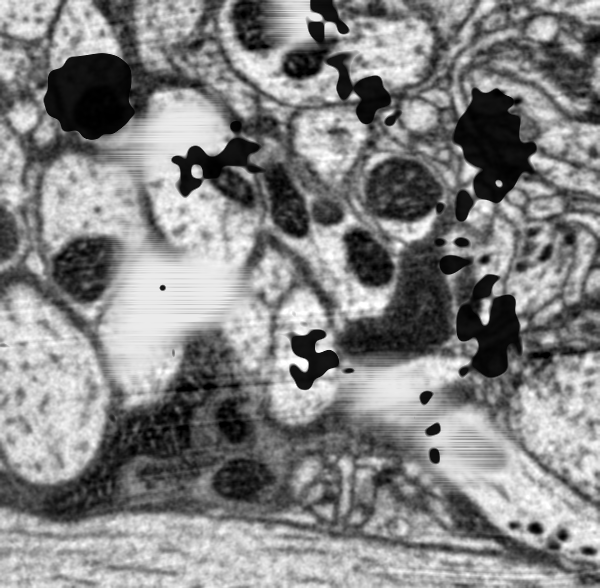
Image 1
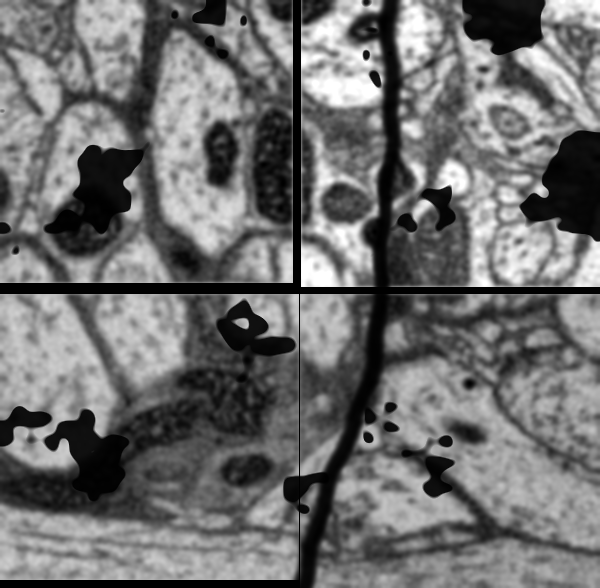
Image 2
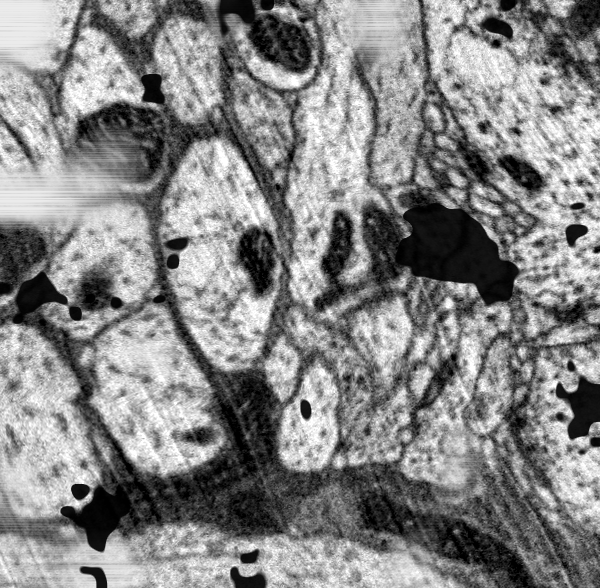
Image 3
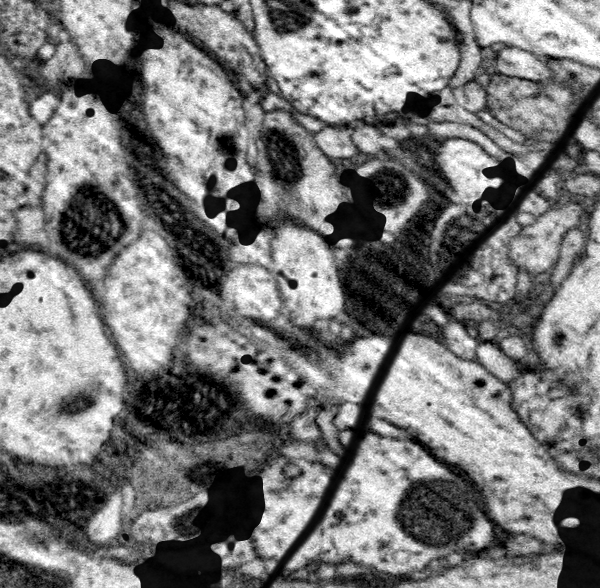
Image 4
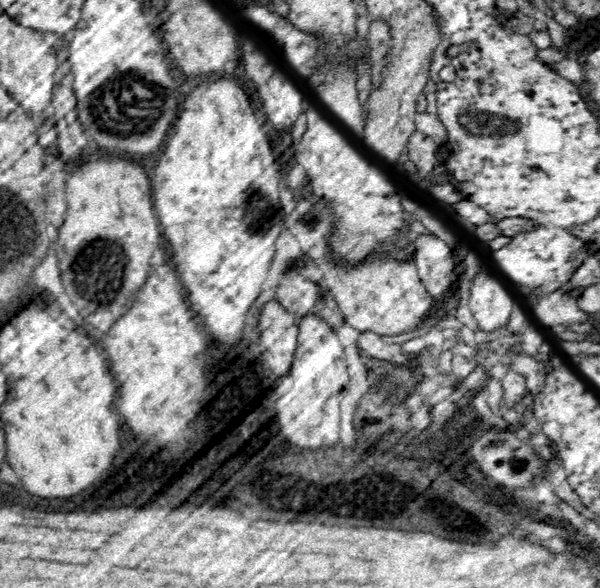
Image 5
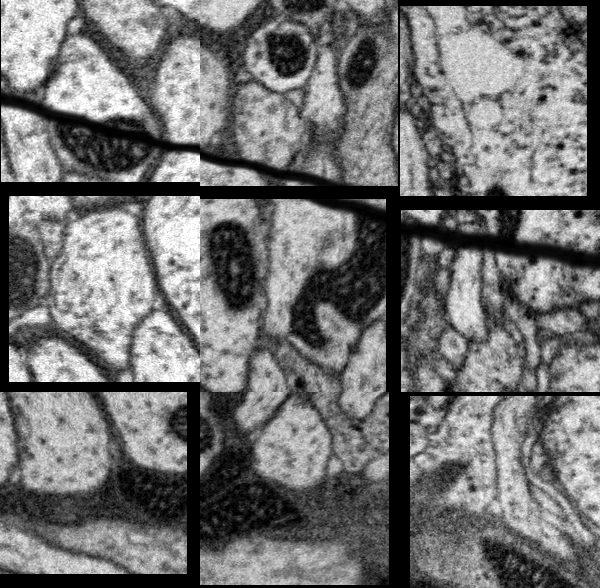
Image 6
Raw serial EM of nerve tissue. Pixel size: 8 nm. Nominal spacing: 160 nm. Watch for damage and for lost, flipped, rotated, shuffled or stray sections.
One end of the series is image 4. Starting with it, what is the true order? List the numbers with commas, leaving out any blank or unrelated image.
4, 2, 1, 5, 3, 6

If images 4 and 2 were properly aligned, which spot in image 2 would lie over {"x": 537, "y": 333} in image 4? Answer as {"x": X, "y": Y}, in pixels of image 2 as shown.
{"x": 526, "y": 332}

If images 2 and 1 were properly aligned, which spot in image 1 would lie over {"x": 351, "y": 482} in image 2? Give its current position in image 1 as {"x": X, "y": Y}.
{"x": 377, "y": 484}

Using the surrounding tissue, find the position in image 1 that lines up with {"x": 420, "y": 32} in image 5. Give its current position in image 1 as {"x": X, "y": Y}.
{"x": 431, "y": 26}

